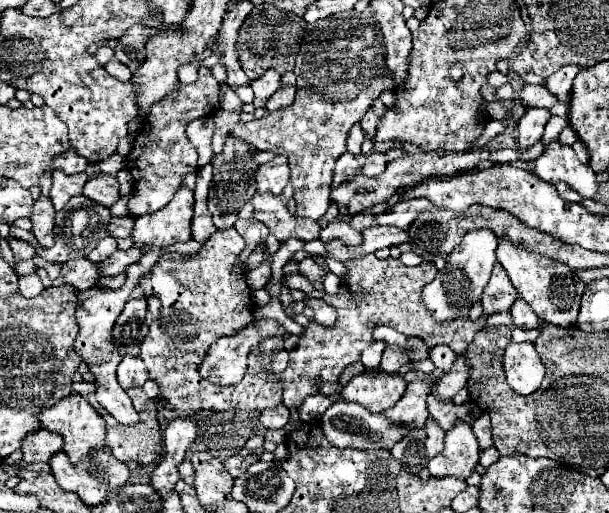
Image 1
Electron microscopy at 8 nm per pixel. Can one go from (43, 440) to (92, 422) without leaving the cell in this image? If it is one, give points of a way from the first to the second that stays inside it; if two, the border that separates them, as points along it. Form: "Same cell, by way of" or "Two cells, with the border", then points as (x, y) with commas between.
Two cells, with the border (40, 429), (50, 430), (51, 432), (56, 432), (57, 434), (60, 434), (63, 437), (63, 451)

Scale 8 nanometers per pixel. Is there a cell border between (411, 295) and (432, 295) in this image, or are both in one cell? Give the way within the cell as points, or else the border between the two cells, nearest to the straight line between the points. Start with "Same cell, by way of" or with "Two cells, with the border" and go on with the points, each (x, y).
Two cells, with the border (440, 271), (435, 276), (435, 279), (430, 284), (427, 284), (427, 287), (424, 287), (422, 299), (437, 320), (446, 320)

